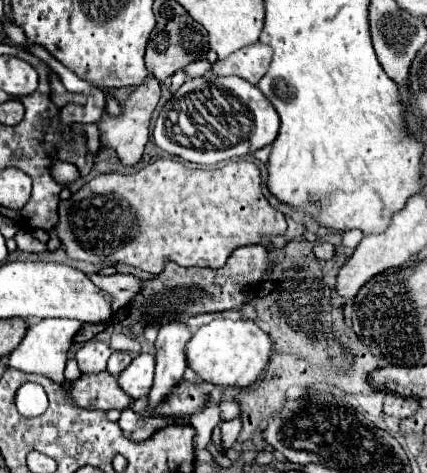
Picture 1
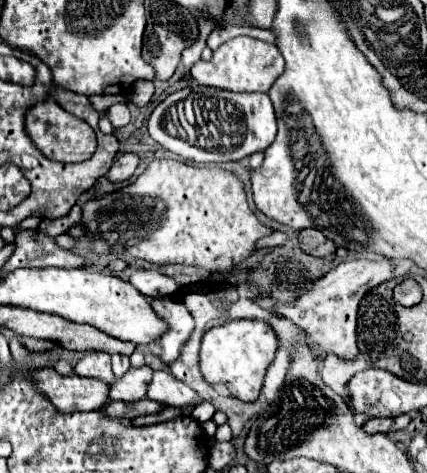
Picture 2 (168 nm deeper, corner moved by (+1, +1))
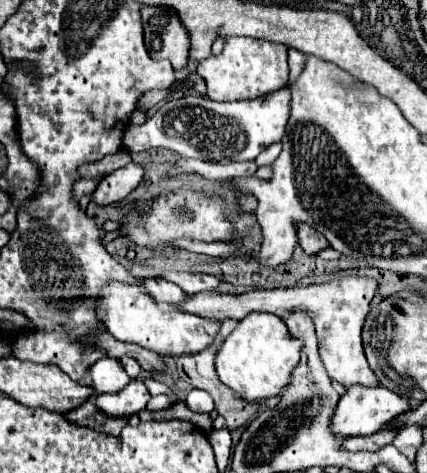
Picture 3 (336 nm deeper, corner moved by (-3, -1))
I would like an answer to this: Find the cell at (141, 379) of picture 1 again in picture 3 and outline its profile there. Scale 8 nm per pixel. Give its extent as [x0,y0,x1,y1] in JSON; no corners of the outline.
[94,379,152,417]

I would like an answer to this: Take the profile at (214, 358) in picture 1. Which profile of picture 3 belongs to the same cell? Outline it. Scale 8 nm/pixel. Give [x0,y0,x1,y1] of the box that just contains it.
[216,313,300,401]

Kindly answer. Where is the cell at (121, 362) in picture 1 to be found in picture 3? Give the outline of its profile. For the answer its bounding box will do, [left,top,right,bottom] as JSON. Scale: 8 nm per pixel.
[120,355,142,379]

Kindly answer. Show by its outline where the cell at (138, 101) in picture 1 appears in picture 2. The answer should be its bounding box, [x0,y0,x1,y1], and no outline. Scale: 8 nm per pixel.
[106,153,138,183]

